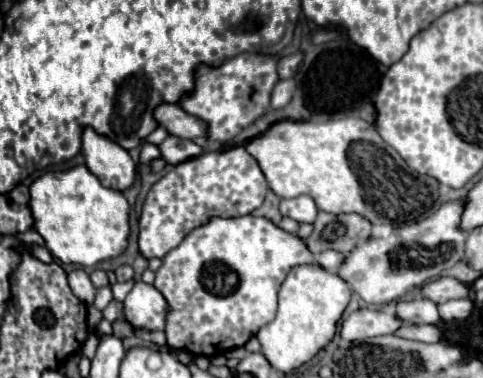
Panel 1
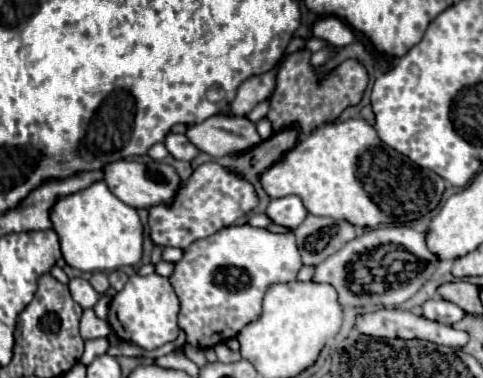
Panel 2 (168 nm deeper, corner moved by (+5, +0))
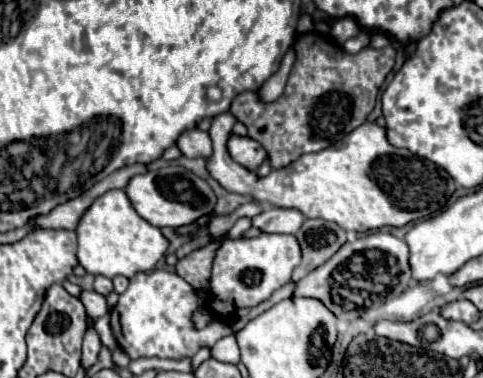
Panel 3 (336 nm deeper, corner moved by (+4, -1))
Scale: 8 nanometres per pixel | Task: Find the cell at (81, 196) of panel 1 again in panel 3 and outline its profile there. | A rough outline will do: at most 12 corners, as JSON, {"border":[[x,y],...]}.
{"border":[[124,190],[96,198],[78,260],[108,278],[152,270],[168,250]]}

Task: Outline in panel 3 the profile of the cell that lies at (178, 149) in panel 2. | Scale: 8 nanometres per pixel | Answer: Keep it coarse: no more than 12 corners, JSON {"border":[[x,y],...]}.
{"border":[[188,130],[176,142],[188,158],[208,158],[208,132]]}

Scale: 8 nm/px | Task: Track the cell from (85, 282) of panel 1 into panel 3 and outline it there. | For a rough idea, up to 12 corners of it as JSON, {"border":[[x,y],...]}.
{"border":[[84,290],[82,300],[94,320],[110,312],[106,298]]}

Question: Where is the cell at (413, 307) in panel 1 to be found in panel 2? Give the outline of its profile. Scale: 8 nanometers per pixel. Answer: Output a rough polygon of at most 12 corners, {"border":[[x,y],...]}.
{"border":[[429,299],[421,313],[429,321],[457,323],[465,311],[443,299]]}

